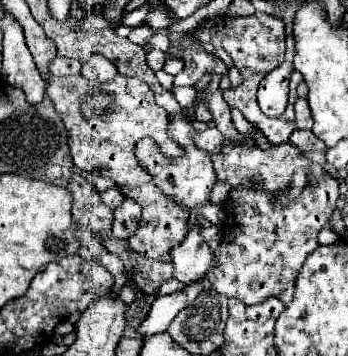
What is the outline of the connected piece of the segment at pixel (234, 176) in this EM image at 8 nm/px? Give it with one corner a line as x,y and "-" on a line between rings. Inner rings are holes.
245,136
245,146
233,144
231,140
227,140
227,150
223,150
223,154
213,156
213,168
219,180
225,180
231,184
231,188
241,186
245,180
253,180
255,184
263,186
265,190
283,190
291,184
291,176
297,168
305,168
309,172
313,164
303,156
301,150
297,150
295,146
291,146
289,142
283,146
273,146
271,154
265,150
259,150
255,146
255,142
251,138

